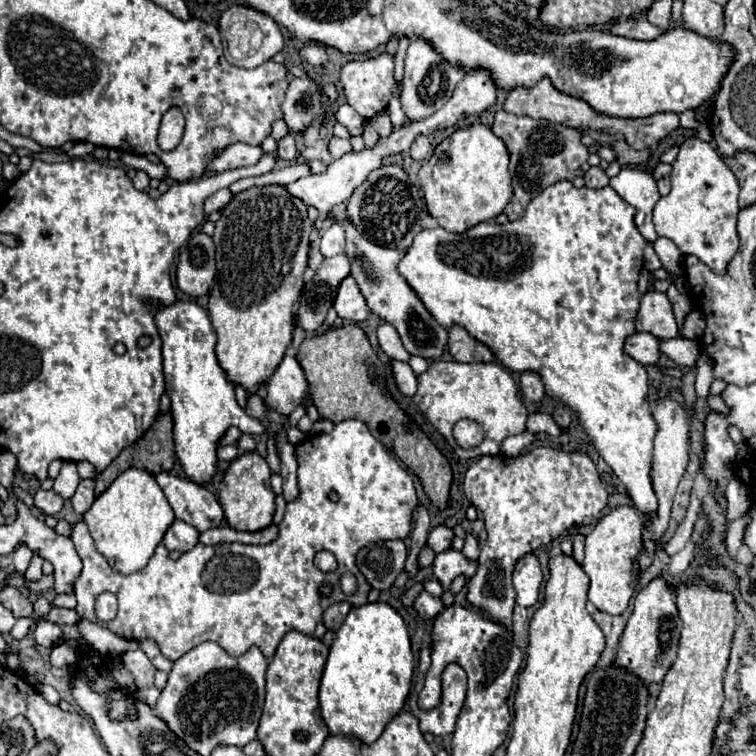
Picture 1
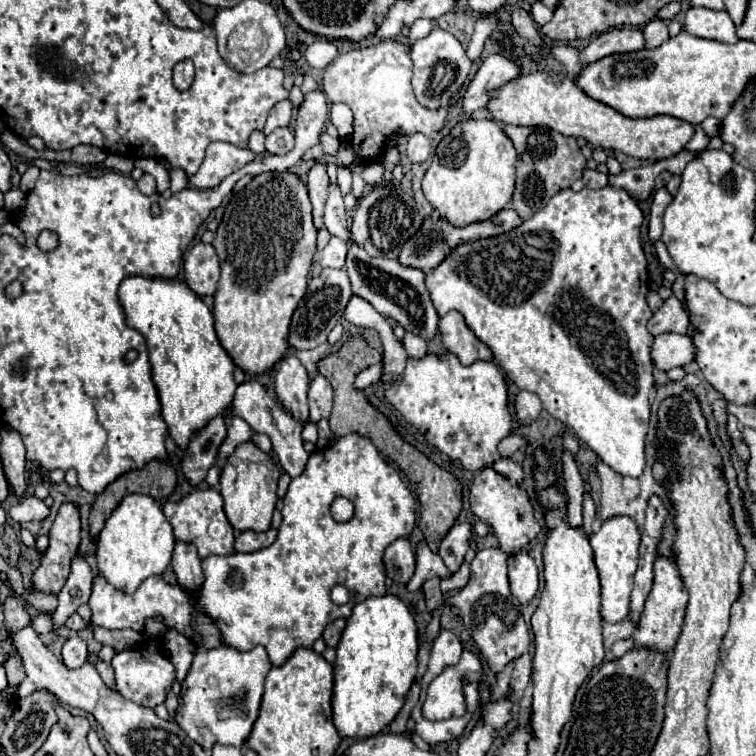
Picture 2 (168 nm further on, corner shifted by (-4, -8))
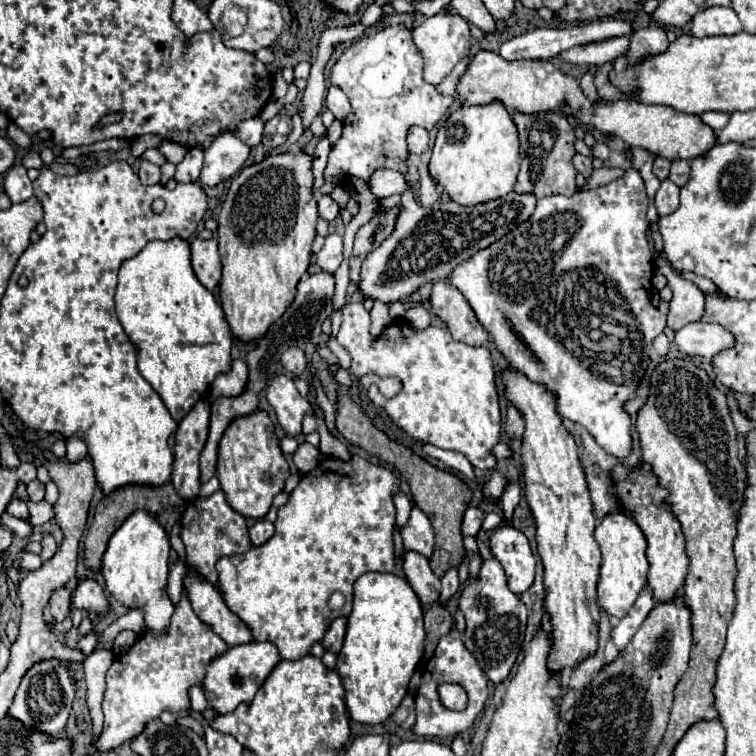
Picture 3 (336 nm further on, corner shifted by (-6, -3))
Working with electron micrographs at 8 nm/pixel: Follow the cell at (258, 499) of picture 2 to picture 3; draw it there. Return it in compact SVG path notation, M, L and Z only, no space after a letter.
M257 411L253 415L239 417L227 427L219 443L217 477L227 503L237 513L249 519L263 519L267 515L273 497L283 491L283 483L289 477L289 465L279 449L279 439L275 437L273 423L267 413Z

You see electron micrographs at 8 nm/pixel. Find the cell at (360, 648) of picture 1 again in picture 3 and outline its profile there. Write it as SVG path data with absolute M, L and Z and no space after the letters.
M365 573L355 581L353 611L335 667L343 681L345 705L353 721L377 725L395 713L423 657L423 641L423 609L405 579L389 573Z

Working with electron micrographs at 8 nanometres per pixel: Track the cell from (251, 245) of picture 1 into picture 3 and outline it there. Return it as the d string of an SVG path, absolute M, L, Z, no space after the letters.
M303 151L299 153L281 153L277 157L265 157L261 163L245 167L229 187L229 193L223 201L219 213L217 243L219 255L223 261L223 277L219 283L219 301L225 313L225 321L231 327L231 333L243 341L251 343L263 337L269 327L287 311L297 295L297 283L309 267L311 243L315 239L317 223L317 201L311 193L313 171L311 157Z

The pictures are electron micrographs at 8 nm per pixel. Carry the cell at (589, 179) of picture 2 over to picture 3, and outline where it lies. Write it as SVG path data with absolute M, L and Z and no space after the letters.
M575 155L575 157L573 157L573 165L575 165L575 169L577 169L585 179L591 177L591 173L593 173L593 165L591 165L591 159L589 159L589 157Z

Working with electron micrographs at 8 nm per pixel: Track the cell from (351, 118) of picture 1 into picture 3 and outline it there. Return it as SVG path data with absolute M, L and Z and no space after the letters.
M329 87L327 97L325 97L325 105L335 115L335 119L339 119L339 121L343 121L351 111L349 99L343 95L343 91L339 91L339 87Z

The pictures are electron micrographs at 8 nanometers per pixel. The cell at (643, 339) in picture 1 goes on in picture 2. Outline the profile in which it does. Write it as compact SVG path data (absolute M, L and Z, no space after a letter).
M661 334L653 342L651 358L659 370L671 370L675 366L691 364L697 356L697 346L693 344L691 336L685 334Z

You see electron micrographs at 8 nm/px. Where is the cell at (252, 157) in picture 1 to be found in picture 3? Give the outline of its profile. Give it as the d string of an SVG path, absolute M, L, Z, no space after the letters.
M223 133L205 151L205 163L201 169L203 185L219 185L221 181L239 173L249 157L249 145L245 145L237 135Z

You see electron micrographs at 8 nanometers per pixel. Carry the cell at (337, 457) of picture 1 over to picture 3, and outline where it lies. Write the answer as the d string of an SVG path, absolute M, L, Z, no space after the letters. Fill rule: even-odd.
M353 453L349 461L325 457L325 459L317 465L317 469L313 469L311 473L307 473L307 475L301 477L299 485L297 485L297 487L293 489L293 493L289 495L289 501L279 509L277 521L275 521L275 535L273 535L267 543L263 543L263 545L259 545L259 547L251 547L249 551L239 553L239 555L221 557L221 559L217 561L221 597L223 597L223 601L227 603L227 607L249 627L249 631L251 631L251 635L253 635L255 641L265 641L265 639L271 641L271 643L279 649L281 659L301 659L303 655L309 653L309 647L311 647L313 643L317 643L317 641L323 639L327 627L331 625L331 621L333 621L335 617L341 617L341 615L347 617L347 615L351 613L353 583L355 583L361 575L365 575L365 573L369 573L369 571L373 571L373 573L393 573L393 571L395 571L395 545L393 545L393 537L395 537L395 535L393 535L393 533L395 533L395 503L393 503L393 495L395 495L399 489L401 489L401 487L399 487L399 477L397 477L391 469L387 469L387 467L383 467L383 465L373 465L369 459L365 459L365 457L357 455L357 453ZM335 591L341 591L341 593L345 595L345 605L343 605L339 611L331 611L329 605L327 605L331 593L335 593Z

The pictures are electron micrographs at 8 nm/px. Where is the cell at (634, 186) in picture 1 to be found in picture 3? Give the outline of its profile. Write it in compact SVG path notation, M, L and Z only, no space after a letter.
M665 179L661 183L661 187L655 195L655 207L657 207L659 217L665 217L679 207L679 187L673 181Z

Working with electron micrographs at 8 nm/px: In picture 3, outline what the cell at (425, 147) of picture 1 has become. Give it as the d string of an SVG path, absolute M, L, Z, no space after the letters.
M411 127L407 135L407 145L409 145L409 153L421 155L429 147L429 133L423 127Z

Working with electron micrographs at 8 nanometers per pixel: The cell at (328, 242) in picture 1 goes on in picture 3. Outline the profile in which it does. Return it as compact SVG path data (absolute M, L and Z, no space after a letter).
M331 233L325 237L325 245L323 249L317 253L317 265L323 271L335 271L341 263L341 251L343 251L343 239L339 233Z

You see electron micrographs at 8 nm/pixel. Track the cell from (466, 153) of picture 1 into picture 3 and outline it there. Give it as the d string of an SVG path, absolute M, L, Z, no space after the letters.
M489 103L489 105L463 105L461 109L453 111L451 117L443 123L443 127L437 133L435 147L431 153L429 173L435 179L437 185L443 187L443 193L451 197L451 201L467 207L467 205L481 205L493 199L499 199L513 191L517 173L519 173L519 137L517 127L511 121L507 109L501 103Z

